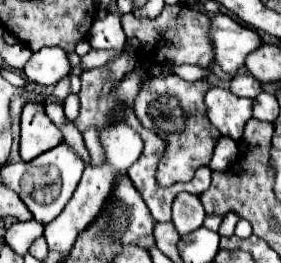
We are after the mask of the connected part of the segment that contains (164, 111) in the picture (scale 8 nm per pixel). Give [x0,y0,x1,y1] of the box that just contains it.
[134,75,220,187]

